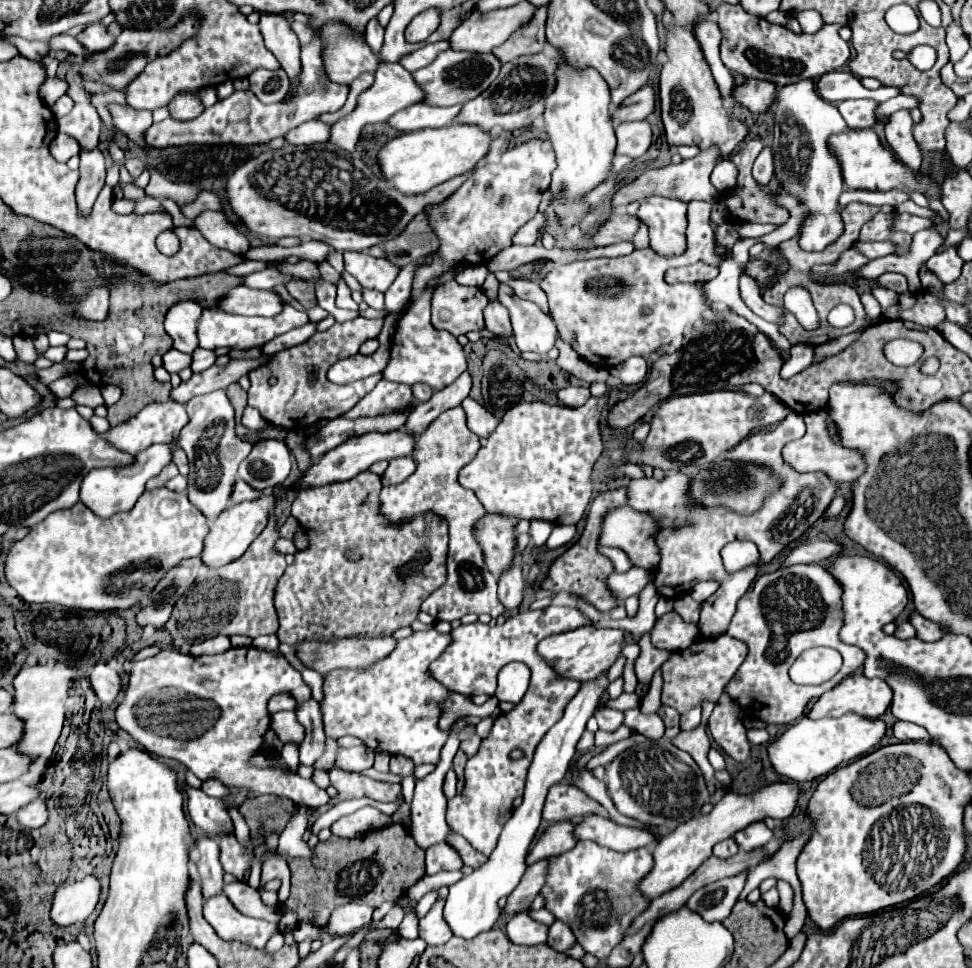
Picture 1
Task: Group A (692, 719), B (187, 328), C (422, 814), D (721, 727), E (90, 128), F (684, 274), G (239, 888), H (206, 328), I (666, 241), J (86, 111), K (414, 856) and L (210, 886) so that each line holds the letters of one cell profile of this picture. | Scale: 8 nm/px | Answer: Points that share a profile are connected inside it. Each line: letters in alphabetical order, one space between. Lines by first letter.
A
B
C
D
E J
F
G
H
I
K
L

